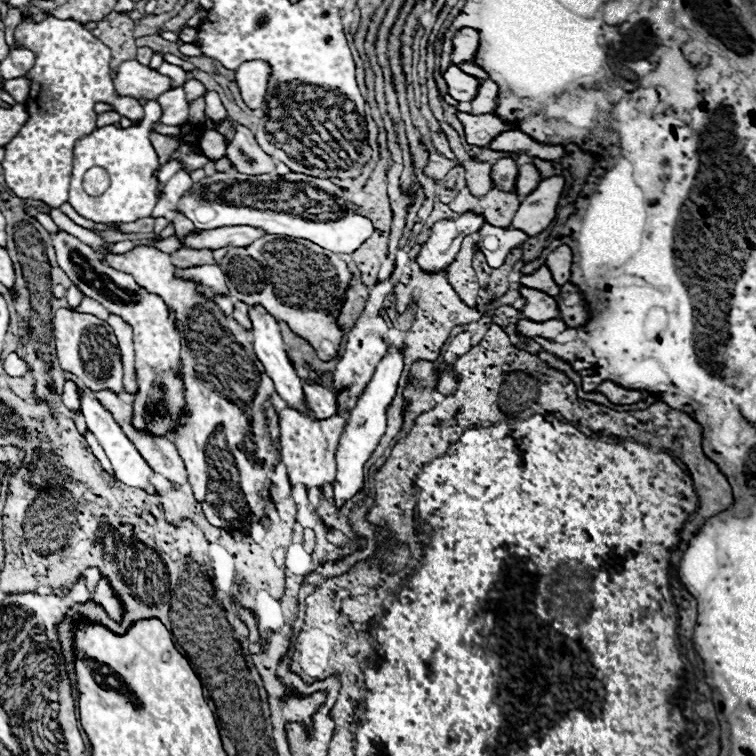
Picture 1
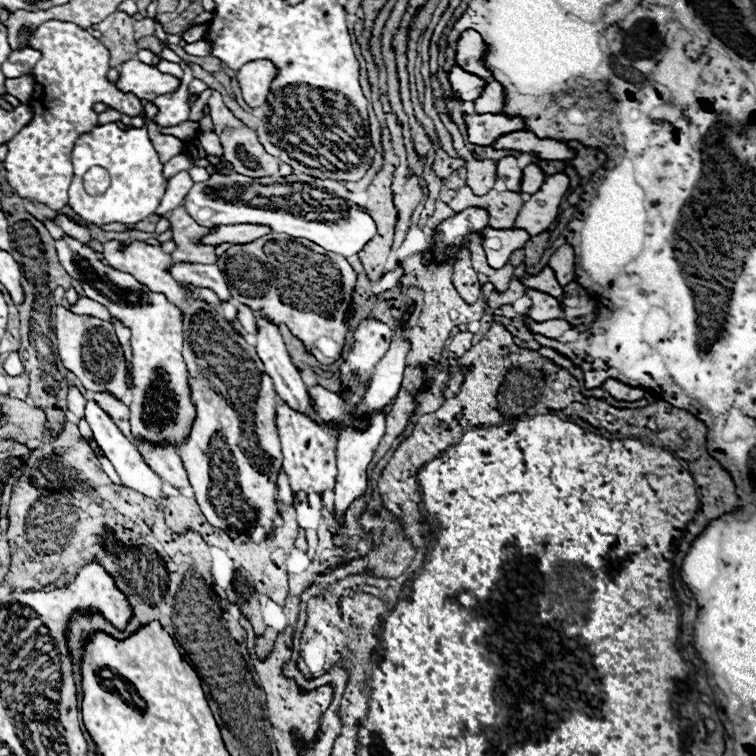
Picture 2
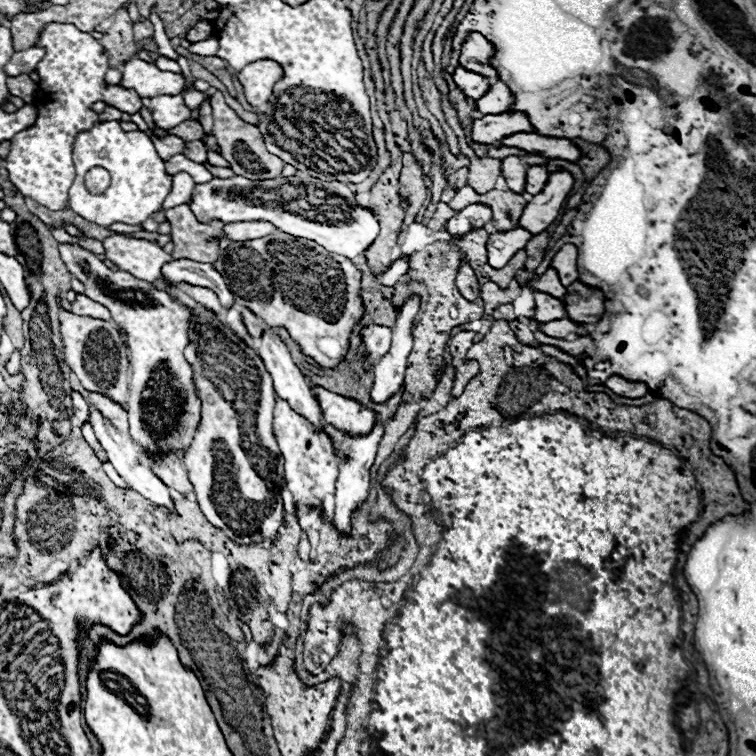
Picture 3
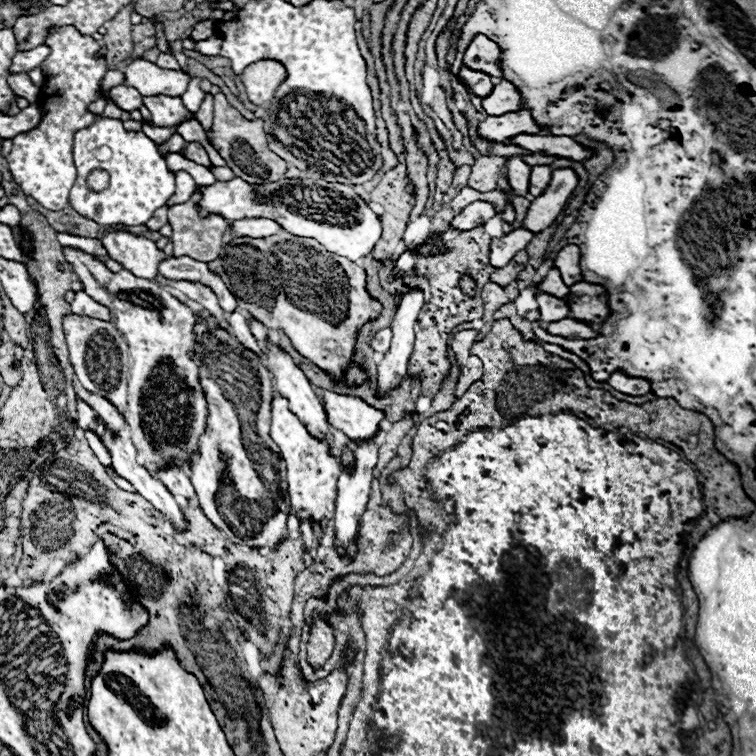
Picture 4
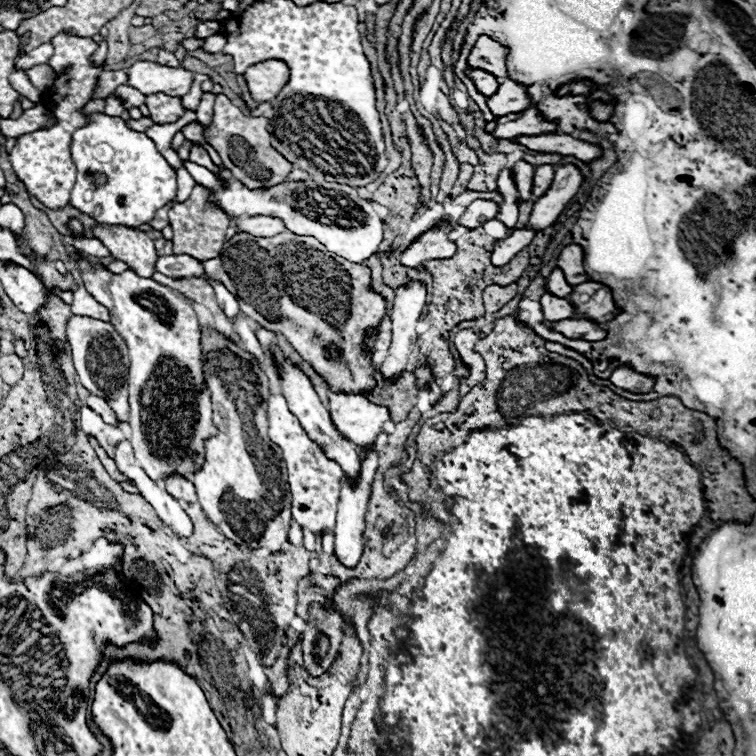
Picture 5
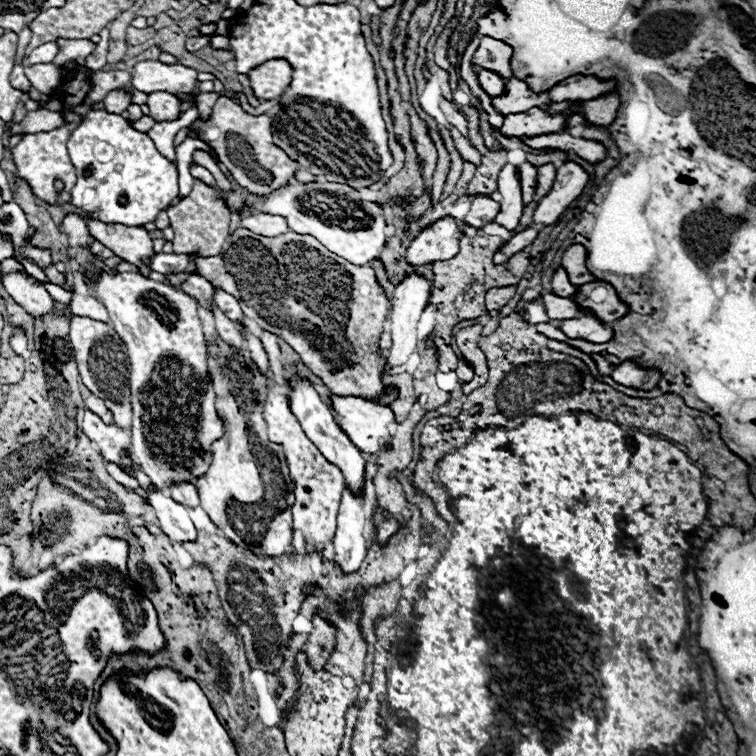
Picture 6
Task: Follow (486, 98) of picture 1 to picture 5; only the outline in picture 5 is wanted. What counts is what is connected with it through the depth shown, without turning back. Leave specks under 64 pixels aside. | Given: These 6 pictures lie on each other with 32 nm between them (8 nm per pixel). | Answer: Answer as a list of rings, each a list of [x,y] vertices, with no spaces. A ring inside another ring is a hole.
[[[504,78],[498,80],[498,92],[492,94],[486,100],[488,110],[494,116],[502,116],[504,112],[520,112],[520,108],[528,108],[530,106],[530,98],[524,94],[524,88],[518,86],[516,82]]]

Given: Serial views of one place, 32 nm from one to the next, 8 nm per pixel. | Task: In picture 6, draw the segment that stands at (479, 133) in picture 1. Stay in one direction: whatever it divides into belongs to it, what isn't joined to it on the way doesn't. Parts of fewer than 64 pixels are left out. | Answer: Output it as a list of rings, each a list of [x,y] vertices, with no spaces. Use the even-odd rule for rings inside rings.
[[[530,108],[520,114],[504,116],[498,132],[502,136],[538,136],[542,132],[560,132],[564,126],[562,116],[548,116],[540,108]]]

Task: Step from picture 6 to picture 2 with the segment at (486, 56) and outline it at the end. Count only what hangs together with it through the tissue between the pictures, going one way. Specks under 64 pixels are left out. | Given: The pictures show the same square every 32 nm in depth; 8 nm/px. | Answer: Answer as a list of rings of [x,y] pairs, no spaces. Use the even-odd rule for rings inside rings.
[[[464,30],[458,38],[458,50],[456,50],[456,66],[460,66],[462,70],[480,76],[482,80],[492,80],[492,74],[484,68],[482,60],[482,52],[484,52],[484,42],[482,36],[476,30]]]

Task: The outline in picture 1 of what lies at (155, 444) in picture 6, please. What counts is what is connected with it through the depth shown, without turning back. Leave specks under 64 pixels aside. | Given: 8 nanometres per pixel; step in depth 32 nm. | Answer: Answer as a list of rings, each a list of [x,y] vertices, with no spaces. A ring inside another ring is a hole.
[[[60,230],[58,234],[50,234],[52,246],[56,250],[56,264],[68,274],[68,278],[84,292],[84,296],[94,298],[102,306],[106,306],[112,314],[122,316],[132,324],[132,338],[136,350],[136,374],[140,382],[140,392],[134,398],[134,426],[148,428],[154,434],[170,434],[170,426],[178,420],[178,410],[184,404],[182,398],[182,380],[170,370],[172,366],[180,366],[180,338],[174,330],[172,318],[168,318],[168,306],[156,294],[144,292],[144,288],[136,286],[134,278],[104,266],[90,246],[80,242],[76,236]]]

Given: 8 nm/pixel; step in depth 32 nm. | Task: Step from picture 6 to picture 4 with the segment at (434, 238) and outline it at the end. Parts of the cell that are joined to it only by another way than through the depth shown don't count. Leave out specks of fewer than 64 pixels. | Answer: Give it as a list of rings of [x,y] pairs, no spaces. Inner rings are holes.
[[[404,252],[404,254],[396,260],[394,272],[396,272],[396,274],[400,274],[400,272],[406,274],[410,268],[414,268],[414,256],[416,256],[416,252]]]

